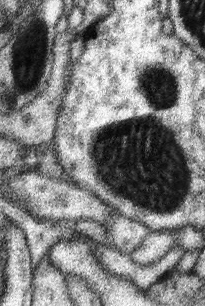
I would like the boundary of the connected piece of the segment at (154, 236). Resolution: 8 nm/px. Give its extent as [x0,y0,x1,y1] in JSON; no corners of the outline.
[130,231,176,266]

